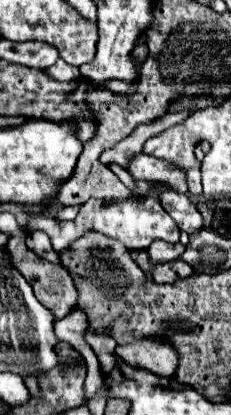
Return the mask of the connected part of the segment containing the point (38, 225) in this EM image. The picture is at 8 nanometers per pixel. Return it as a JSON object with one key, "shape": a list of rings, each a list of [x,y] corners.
{"shape":[[[130,197],[114,201],[113,204],[103,206],[102,199],[90,199],[81,208],[77,217],[72,221],[56,221],[52,217],[46,217],[44,213],[38,215],[28,215],[30,219],[30,231],[46,231],[54,251],[66,249],[72,241],[76,241],[84,231],[96,229],[112,239],[122,241],[128,249],[148,249],[152,241],[162,239],[168,243],[178,243],[180,241],[180,229],[174,223],[174,219],[162,209],[162,205],[154,197]]]}

